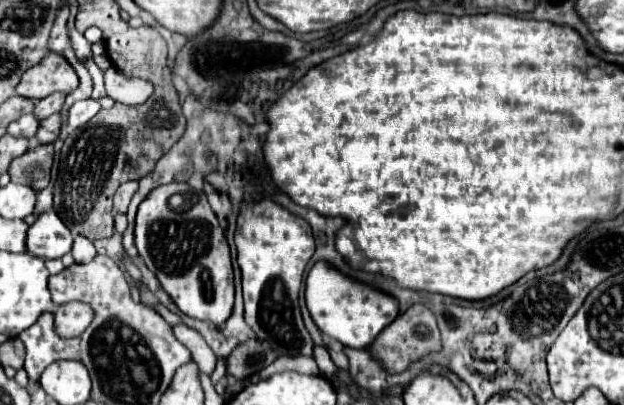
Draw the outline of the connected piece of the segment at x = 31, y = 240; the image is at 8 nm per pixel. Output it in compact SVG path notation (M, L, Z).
M46 211L26 233L26 251L40 259L60 259L72 249L72 233L54 211Z

